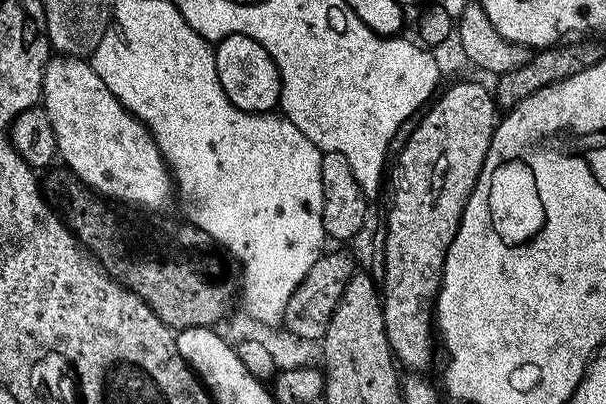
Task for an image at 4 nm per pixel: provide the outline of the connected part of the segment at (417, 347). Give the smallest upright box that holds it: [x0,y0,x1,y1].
[380,81,496,371]

